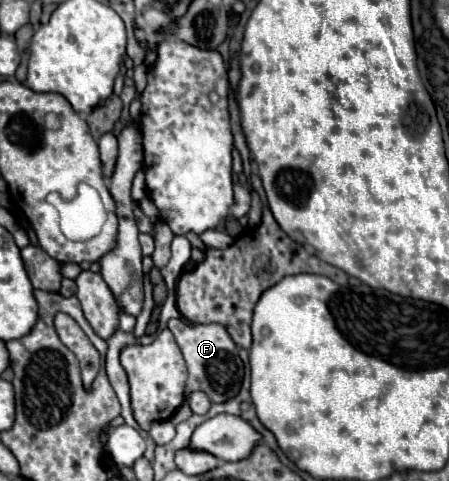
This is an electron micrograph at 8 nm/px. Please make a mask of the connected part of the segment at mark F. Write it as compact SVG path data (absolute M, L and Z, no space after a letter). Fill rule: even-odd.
M172 318L168 322L170 332L174 334L182 356L188 366L188 382L184 396L188 398L192 392L204 392L212 402L232 400L242 386L244 378L244 362L238 356L238 346L230 338L228 330L222 324L190 324L184 318Z

